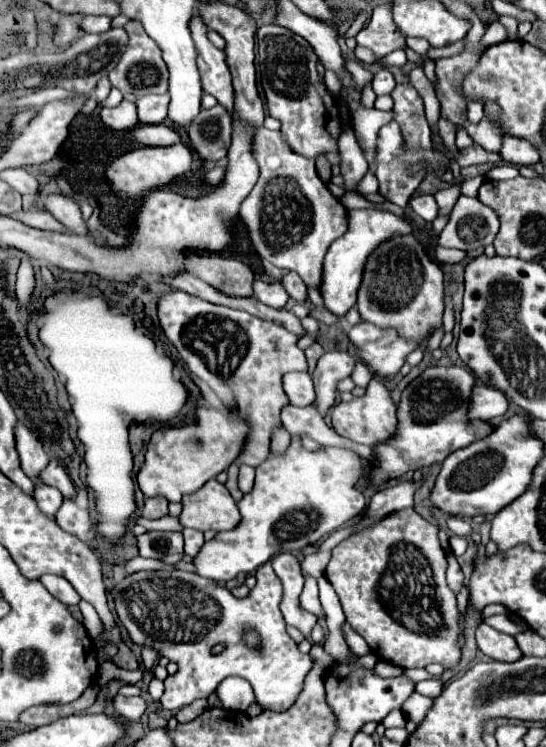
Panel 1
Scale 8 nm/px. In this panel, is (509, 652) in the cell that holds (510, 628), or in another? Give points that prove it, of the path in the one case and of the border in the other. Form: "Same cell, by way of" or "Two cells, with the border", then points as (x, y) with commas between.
Two cells, with the border (484, 620), (485, 623), (493, 627), (493, 629), (496, 629), (501, 633), (506, 633), (507, 635), (514, 636)

